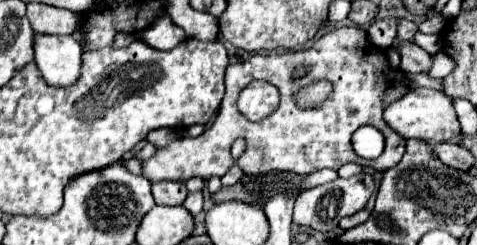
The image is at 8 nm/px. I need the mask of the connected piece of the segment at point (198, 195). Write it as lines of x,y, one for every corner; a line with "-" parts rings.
190,192
182,206
184,206
190,214
196,216
196,214
202,210
202,192

